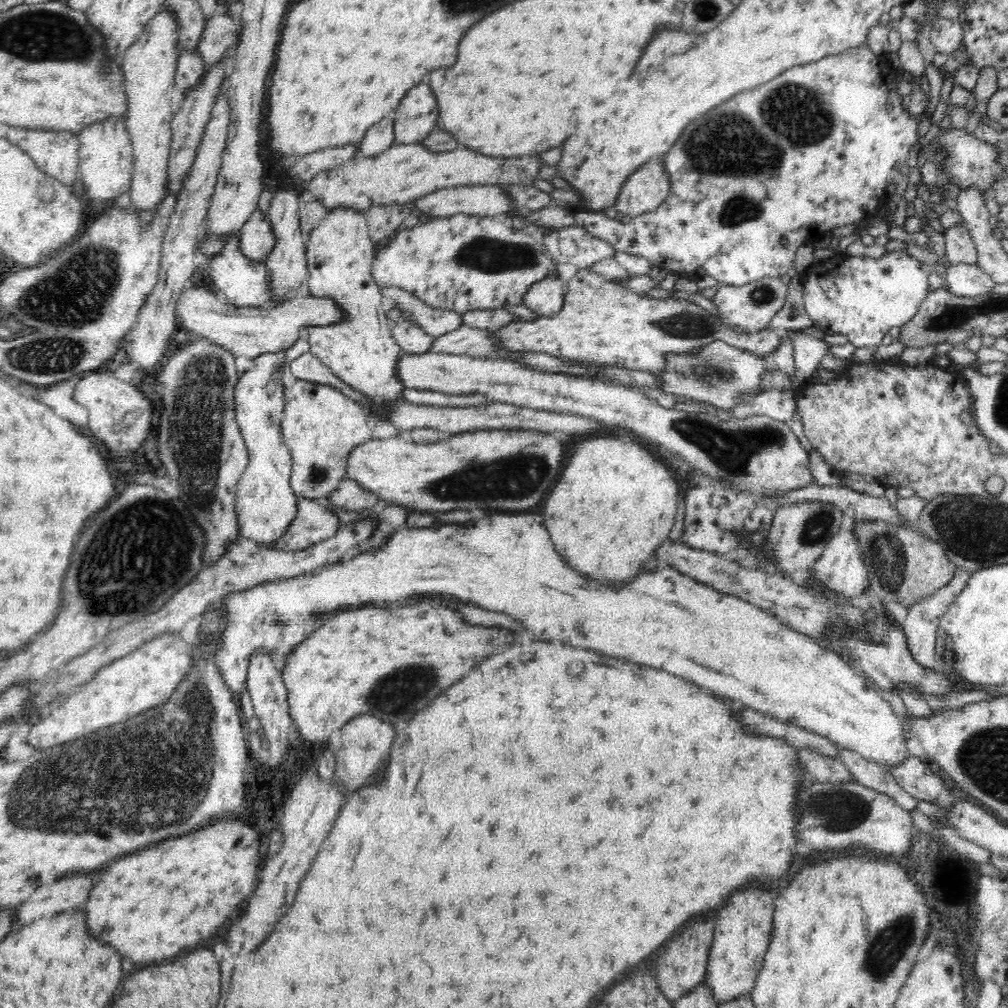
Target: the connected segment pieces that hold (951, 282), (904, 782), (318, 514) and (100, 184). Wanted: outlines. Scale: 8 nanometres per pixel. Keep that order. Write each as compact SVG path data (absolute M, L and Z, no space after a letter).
M954 264L946 269L945 282L955 296L976 298L990 294L995 282L977 264Z
M910 755L900 766L886 770L910 796L918 800L926 800L944 809L949 809L956 801L942 780L930 770L927 760Z
M296 496L297 510L295 519L287 531L276 539L271 546L276 550L304 550L335 535L341 524L332 511L326 509L318 500Z
M114 115L103 121L94 121L85 126L78 134L80 146L79 182L86 186L86 192L92 200L107 202L116 200L123 192L130 191L133 171L133 150L131 136L125 127L125 119Z

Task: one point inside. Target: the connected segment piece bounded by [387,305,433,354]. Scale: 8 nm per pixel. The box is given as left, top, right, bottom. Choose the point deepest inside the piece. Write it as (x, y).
(411, 338)

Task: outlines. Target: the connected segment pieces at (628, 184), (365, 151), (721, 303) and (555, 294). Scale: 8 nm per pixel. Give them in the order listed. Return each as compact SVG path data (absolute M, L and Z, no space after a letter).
M650 159L624 182L615 209L624 212L626 220L646 214L664 202L669 190L670 179L662 159Z
M395 109L388 112L380 122L373 124L357 144L356 154L362 156L378 156L394 144L393 122Z
M762 277L744 286L718 285L713 303L728 323L737 329L756 332L766 328L776 312L784 306L787 294L787 286L779 277Z
M550 275L533 282L524 294L524 305L540 316L556 314L564 304L564 284L560 275Z

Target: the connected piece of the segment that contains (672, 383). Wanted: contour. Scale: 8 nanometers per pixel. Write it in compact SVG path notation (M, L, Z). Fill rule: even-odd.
M713 340L693 353L666 355L665 360L664 372L655 378L661 380L662 389L668 396L686 396L688 400L708 402L710 406L725 411L740 405L744 394L758 392L762 376L771 369L778 370L768 357L758 357L722 340Z

